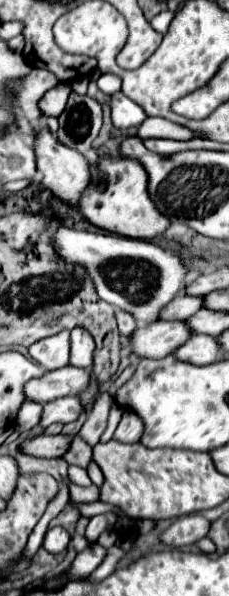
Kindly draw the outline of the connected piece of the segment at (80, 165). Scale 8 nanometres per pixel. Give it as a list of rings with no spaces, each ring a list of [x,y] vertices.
[[[43,130],[43,132],[37,134],[37,138],[35,138],[35,154],[37,154],[37,170],[43,176],[41,178],[43,188],[51,190],[51,194],[55,198],[59,198],[63,204],[79,210],[79,200],[81,200],[83,192],[87,190],[87,186],[91,182],[91,164],[87,162],[87,158],[77,150],[61,146],[57,142],[57,138],[49,130]]]

